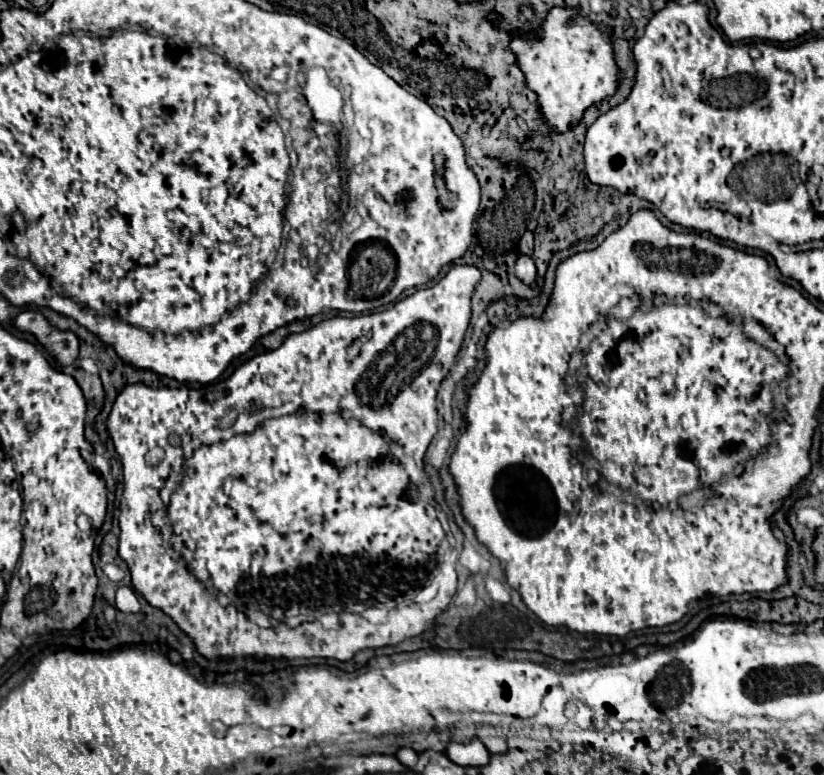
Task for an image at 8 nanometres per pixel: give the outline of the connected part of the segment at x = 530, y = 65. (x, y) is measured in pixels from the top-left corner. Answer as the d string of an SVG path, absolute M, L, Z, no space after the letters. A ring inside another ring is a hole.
M552 8L540 26L542 38L524 40L512 36L510 40L510 50L518 54L518 66L522 66L530 90L538 94L538 106L544 118L558 132L576 124L588 106L614 94L618 84L618 66L612 58L608 28L586 20L570 22L574 14L576 10ZM602 28L606 28L606 34Z

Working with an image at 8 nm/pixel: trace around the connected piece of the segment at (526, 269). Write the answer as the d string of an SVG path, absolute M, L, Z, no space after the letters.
M520 254L516 258L516 266L514 266L514 272L520 280L524 280L526 284L534 284L534 278L536 278L536 266L532 262L530 256L526 254Z

